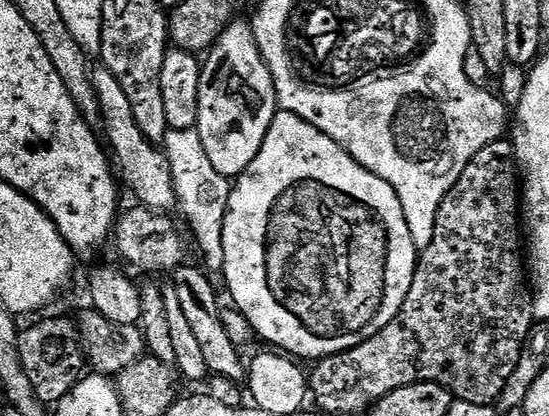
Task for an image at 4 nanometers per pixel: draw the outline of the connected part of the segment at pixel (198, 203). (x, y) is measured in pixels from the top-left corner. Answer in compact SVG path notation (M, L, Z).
M194 129L170 130L165 135L163 149L171 167L177 205L191 223L193 235L205 259L204 268L211 273L222 272L226 261L222 243L223 223L229 211L232 182L230 178L219 175L211 165Z

